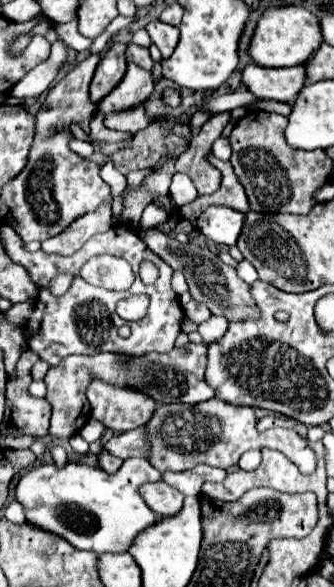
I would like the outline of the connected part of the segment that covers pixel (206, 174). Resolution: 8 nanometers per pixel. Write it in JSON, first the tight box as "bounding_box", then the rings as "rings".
{"bounding_box":[176,111,230,195],"rings":[[[230,111],[212,115],[200,129],[198,135],[192,137],[188,151],[184,151],[176,159],[176,171],[190,175],[194,187],[198,187],[198,195],[214,193],[220,187],[222,175],[220,171],[206,161],[206,153],[212,149],[214,139],[222,133],[224,125],[230,121]]]}

